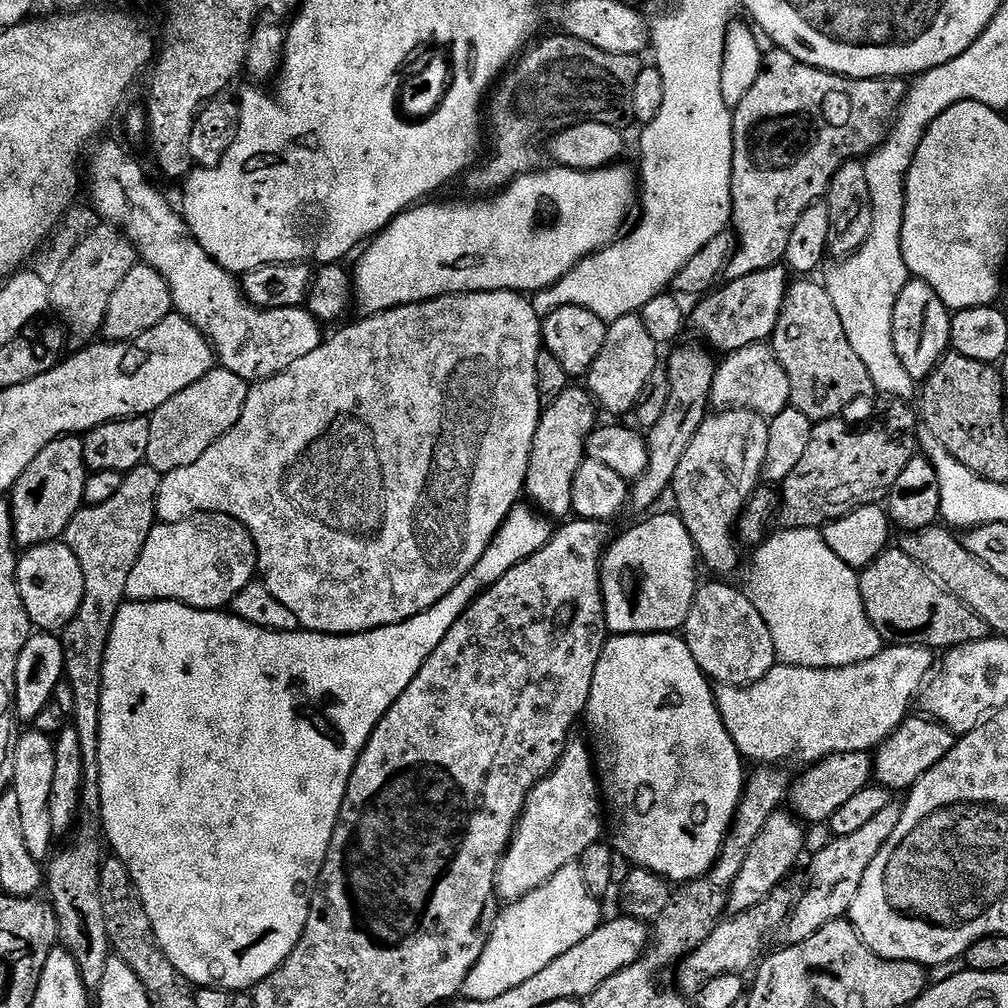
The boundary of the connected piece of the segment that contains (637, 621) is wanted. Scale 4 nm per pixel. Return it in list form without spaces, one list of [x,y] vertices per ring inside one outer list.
[[[664,512],[661,516],[652,514],[641,519],[644,520],[641,524],[634,525],[617,540],[615,537],[604,549],[604,557],[600,559],[600,589],[604,595],[604,613],[609,633],[618,636],[639,632],[676,634],[684,627],[698,587],[698,553],[679,515],[669,512]]]

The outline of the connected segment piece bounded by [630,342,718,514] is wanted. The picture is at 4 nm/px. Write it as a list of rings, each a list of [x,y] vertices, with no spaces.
[[[703,343],[684,344],[673,347],[672,357],[666,361],[668,377],[670,378],[670,399],[666,402],[666,414],[654,422],[654,426],[647,429],[648,462],[646,470],[635,480],[630,488],[630,508],[640,514],[648,514],[665,495],[669,495],[672,479],[678,471],[678,462],[686,455],[694,434],[702,426],[702,422],[710,415],[712,403],[712,387],[716,377],[718,360]]]

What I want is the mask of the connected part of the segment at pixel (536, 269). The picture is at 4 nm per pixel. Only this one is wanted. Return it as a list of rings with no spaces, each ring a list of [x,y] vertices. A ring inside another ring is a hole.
[[[617,162],[610,164],[606,168],[595,168],[587,172],[586,170],[574,170],[573,168],[561,168],[559,166],[547,166],[541,167],[534,172],[528,172],[524,176],[520,176],[517,180],[513,180],[511,184],[500,189],[495,194],[485,195],[483,198],[468,198],[472,200],[456,200],[453,204],[428,204],[432,202],[421,202],[413,207],[406,209],[404,212],[398,213],[390,222],[382,229],[381,232],[376,233],[374,239],[359,253],[360,261],[357,262],[356,268],[352,272],[352,286],[354,289],[354,304],[358,309],[361,308],[361,313],[364,316],[376,316],[379,312],[389,312],[391,308],[401,308],[407,304],[420,304],[424,300],[437,300],[440,296],[456,296],[460,292],[519,292],[521,294],[535,294],[537,292],[544,291],[545,288],[549,288],[551,284],[556,284],[560,279],[566,275],[570,270],[574,270],[574,266],[578,266],[587,256],[592,256],[596,252],[602,251],[606,246],[615,244],[620,239],[622,233],[629,227],[630,221],[637,215],[638,212],[638,176],[635,171],[632,172],[624,165],[624,162]]]

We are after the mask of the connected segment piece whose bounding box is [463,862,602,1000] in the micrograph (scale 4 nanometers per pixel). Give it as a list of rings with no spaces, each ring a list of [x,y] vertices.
[[[579,863],[562,866],[550,882],[538,886],[538,890],[520,900],[511,901],[505,907],[508,909],[497,915],[492,937],[486,942],[486,950],[482,950],[482,958],[478,958],[474,970],[470,970],[463,995],[469,1000],[489,1000],[506,994],[506,990],[514,990],[514,986],[522,986],[522,982],[546,970],[554,958],[578,946],[582,938],[594,934],[602,922],[600,904],[601,901],[586,890]]]

